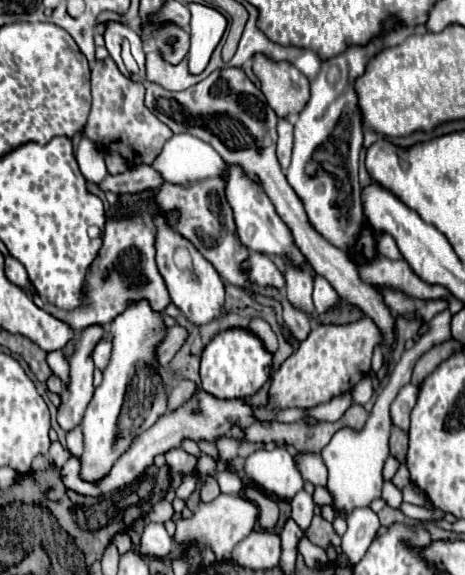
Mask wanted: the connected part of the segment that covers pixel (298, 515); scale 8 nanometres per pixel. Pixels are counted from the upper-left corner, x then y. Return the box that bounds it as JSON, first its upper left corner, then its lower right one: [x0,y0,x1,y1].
[292,490,314,532]

